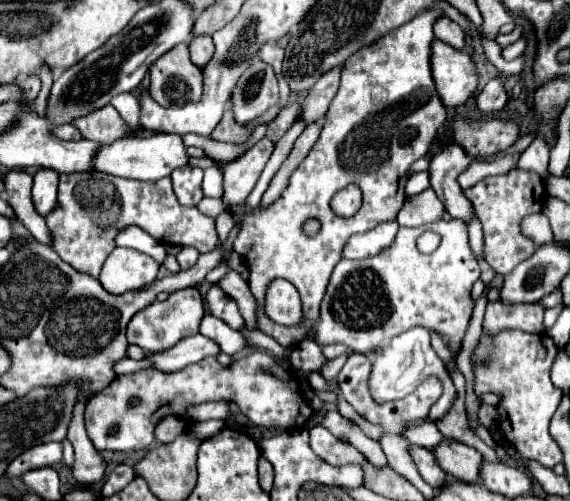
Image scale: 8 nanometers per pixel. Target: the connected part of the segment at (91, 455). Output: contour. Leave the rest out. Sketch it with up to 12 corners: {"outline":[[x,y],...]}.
{"outline":[[83,400],[67,438],[75,448],[75,480],[103,480],[107,462],[85,432]]}

